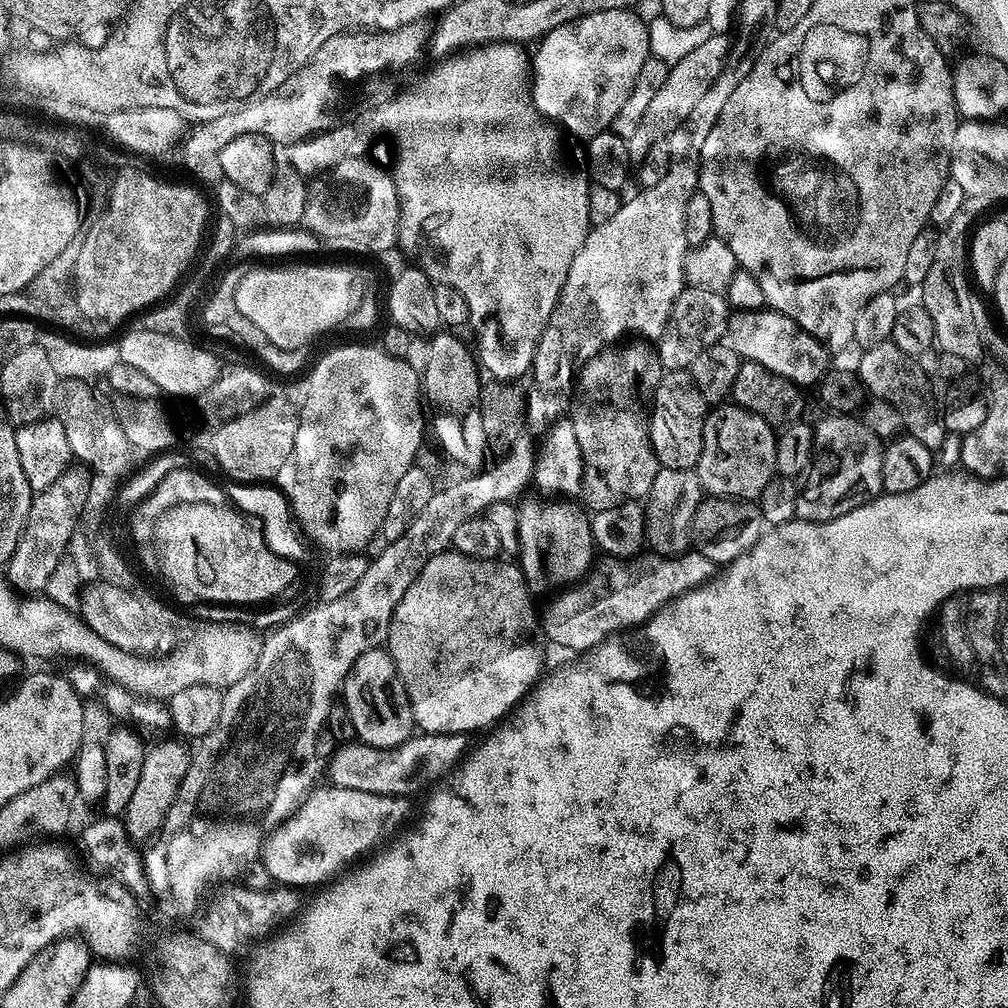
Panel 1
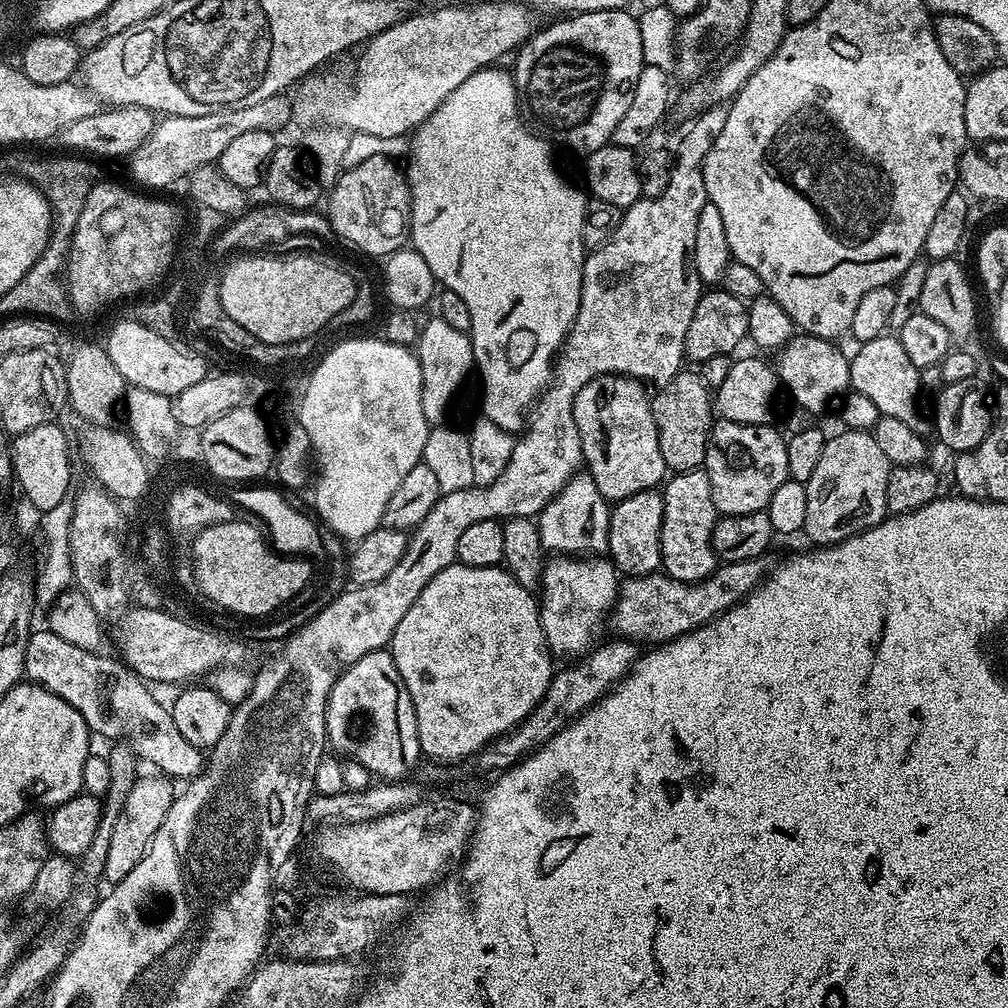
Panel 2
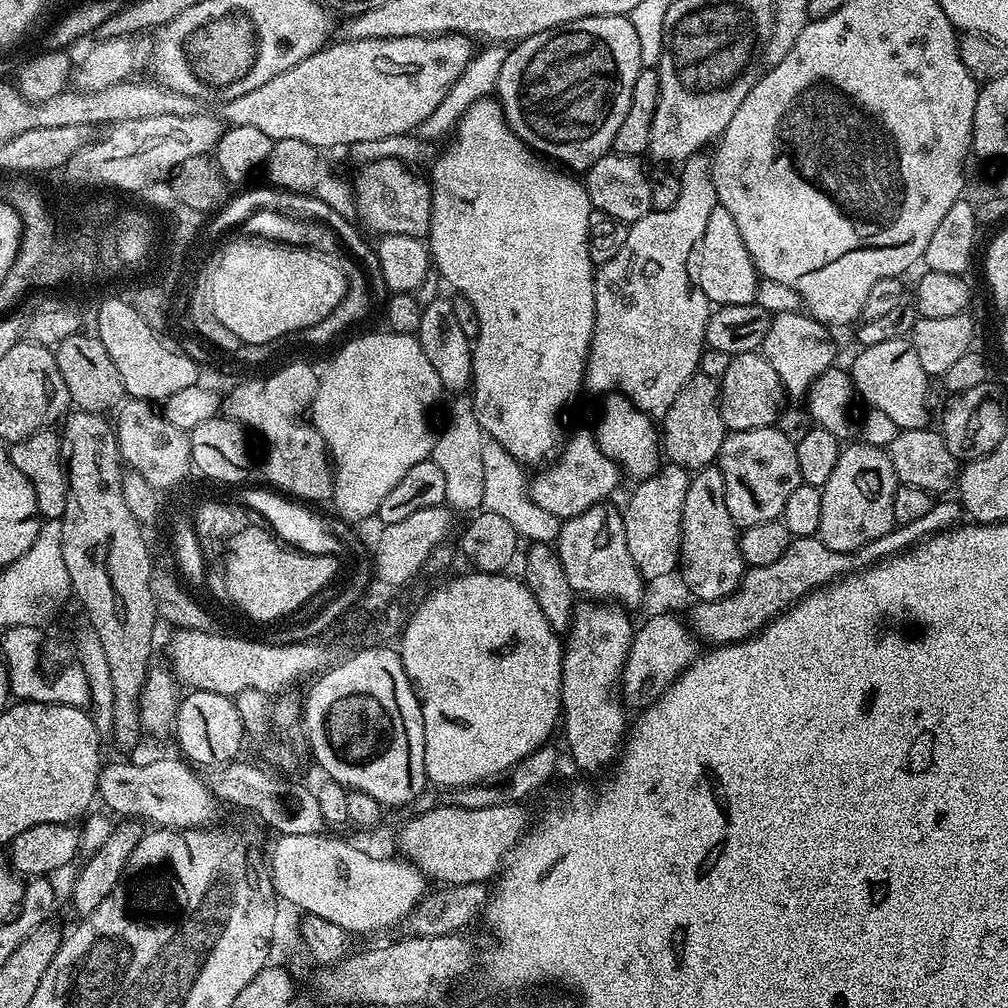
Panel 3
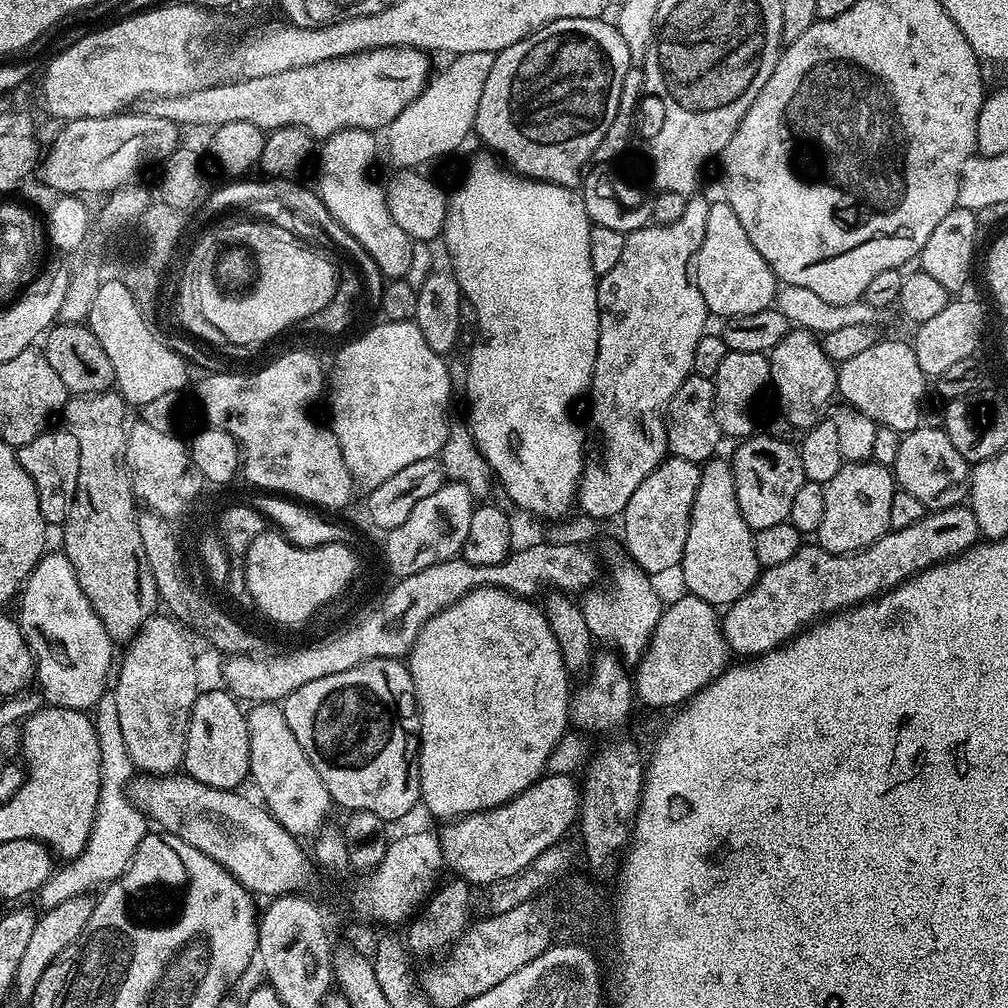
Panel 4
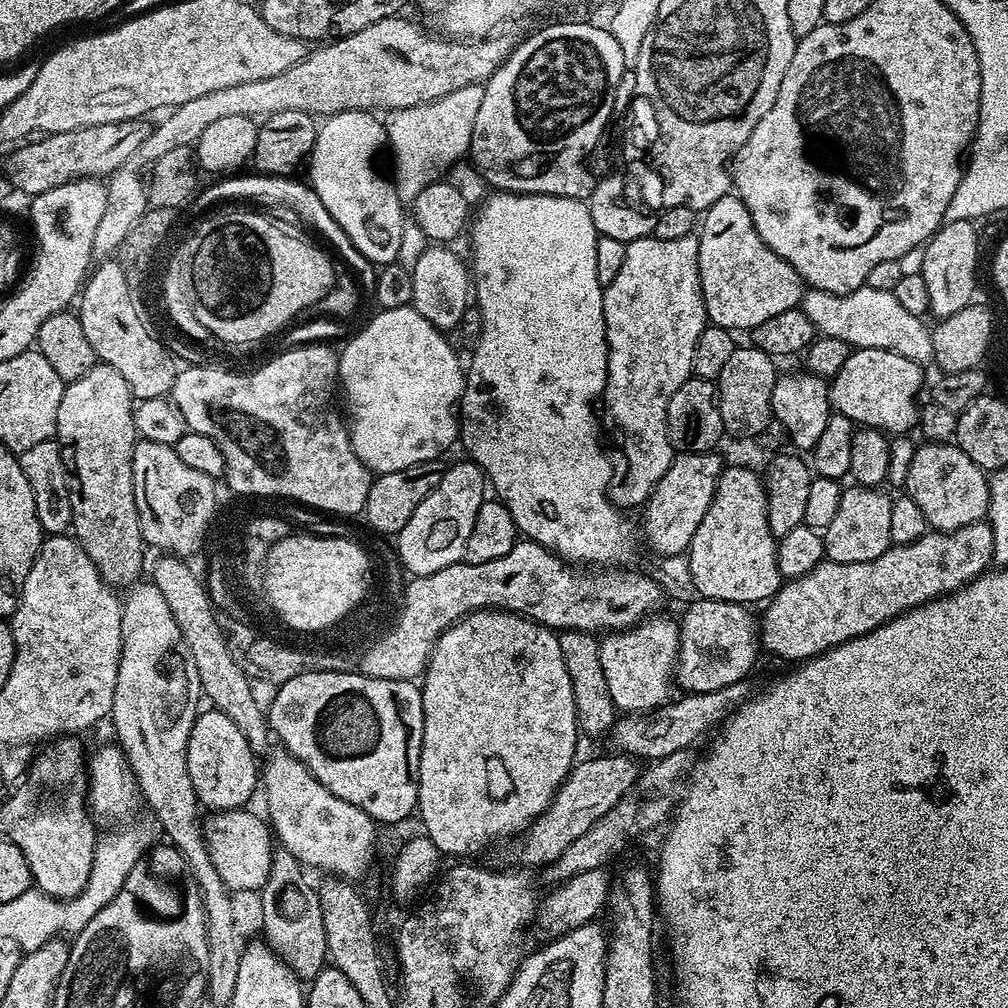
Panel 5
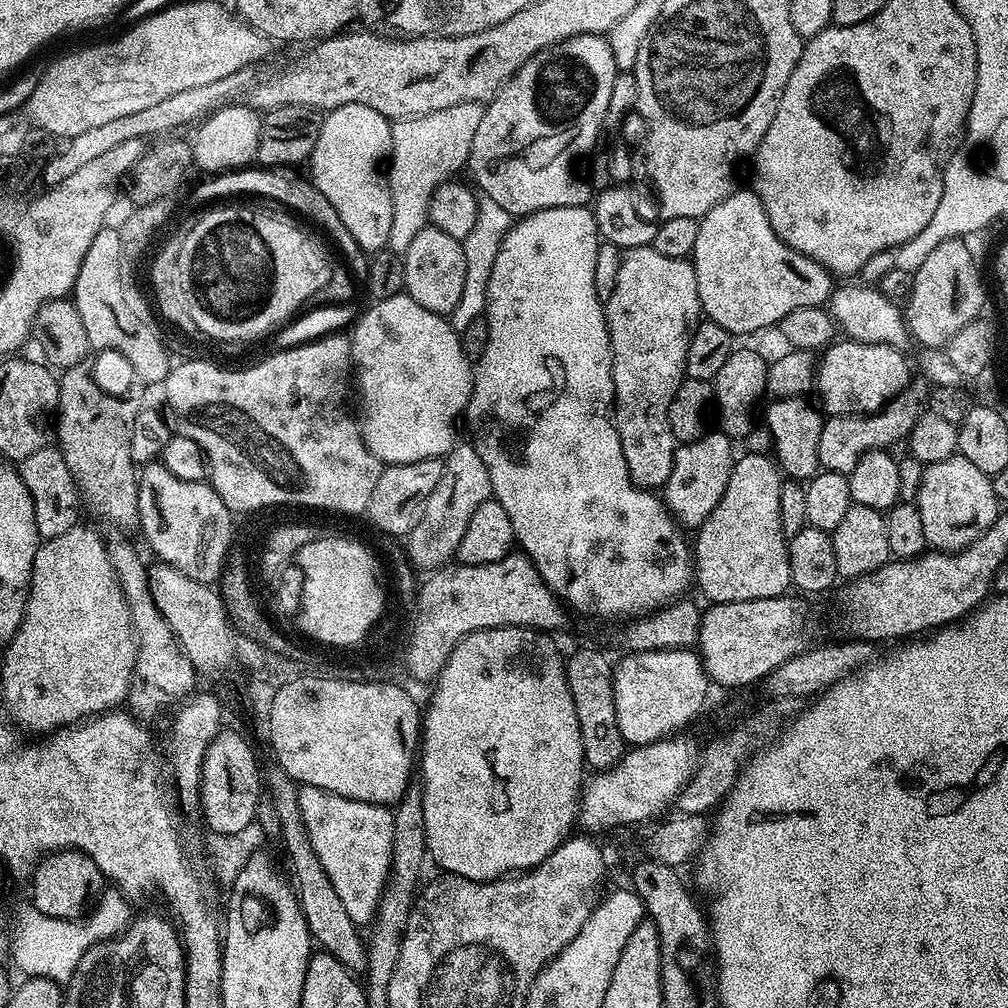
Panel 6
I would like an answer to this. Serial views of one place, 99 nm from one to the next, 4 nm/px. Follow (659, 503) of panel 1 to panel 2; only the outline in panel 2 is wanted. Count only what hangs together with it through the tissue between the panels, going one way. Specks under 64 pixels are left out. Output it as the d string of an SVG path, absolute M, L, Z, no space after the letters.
M678 472L671 478L673 480L669 479L662 488L664 517L660 531L660 562L667 575L684 584L695 584L712 575L718 567L718 557L712 548L712 531L718 513L707 472Z

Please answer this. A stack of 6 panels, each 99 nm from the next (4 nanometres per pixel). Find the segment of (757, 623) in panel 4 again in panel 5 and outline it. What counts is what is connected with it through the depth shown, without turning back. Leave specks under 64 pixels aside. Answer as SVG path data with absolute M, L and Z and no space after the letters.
M979 520L953 532L930 530L916 542L893 544L886 550L886 554L878 554L878 558L870 558L870 562L834 562L825 558L795 580L784 580L772 599L763 605L764 624L762 620L762 627L758 632L759 647L763 651L765 648L772 656L781 656L784 660L792 660L791 662L803 662L827 648L865 636L887 620L901 616L903 612L964 588L989 569L993 546L992 528L984 520Z

